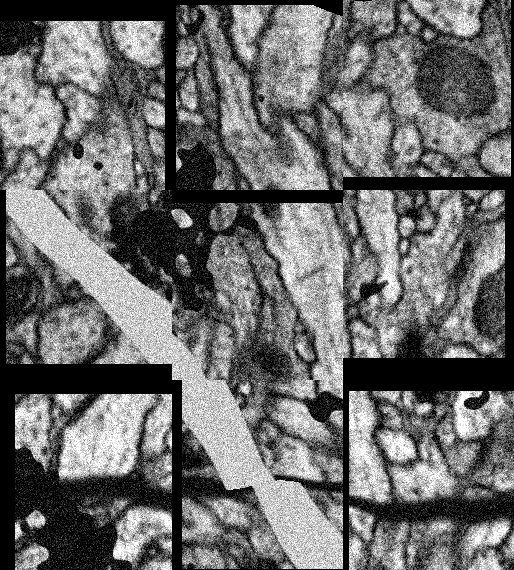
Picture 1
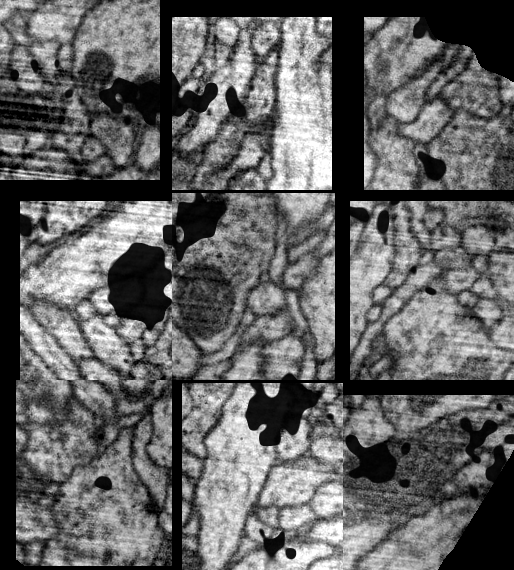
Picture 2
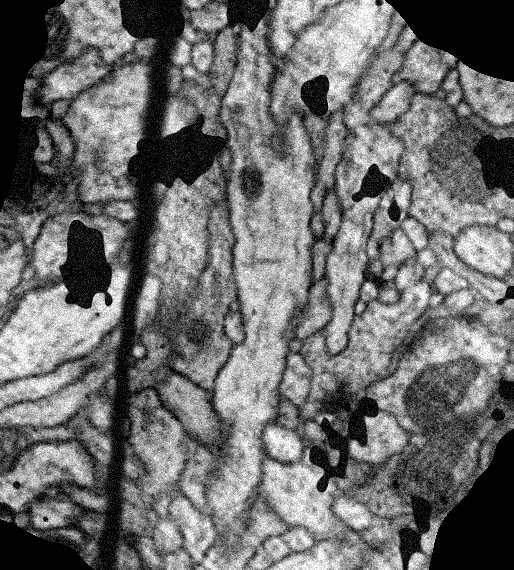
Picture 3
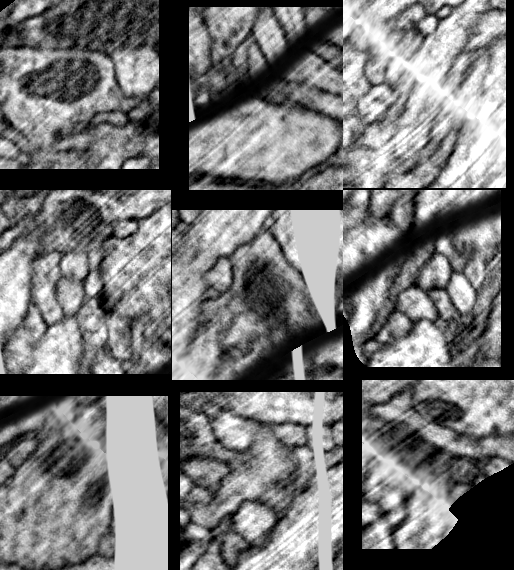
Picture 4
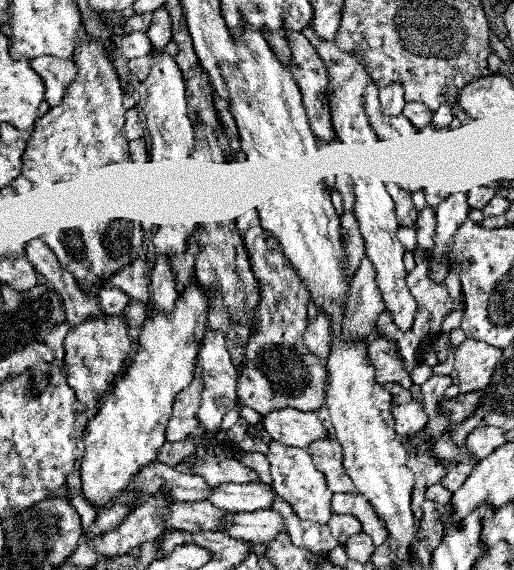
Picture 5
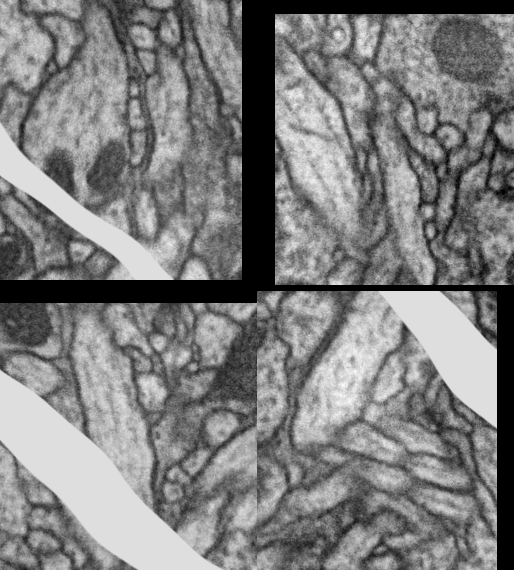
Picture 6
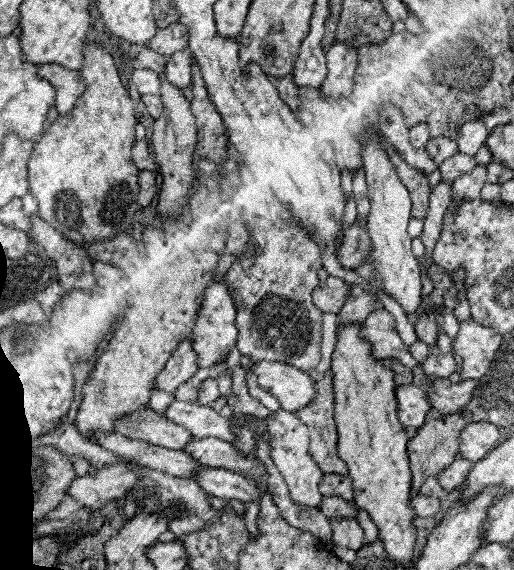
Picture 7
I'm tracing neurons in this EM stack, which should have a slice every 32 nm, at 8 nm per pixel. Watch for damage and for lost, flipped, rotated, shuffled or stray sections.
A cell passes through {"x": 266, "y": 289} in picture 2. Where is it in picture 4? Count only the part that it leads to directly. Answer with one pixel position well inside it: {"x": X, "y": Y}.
{"x": 219, "y": 277}

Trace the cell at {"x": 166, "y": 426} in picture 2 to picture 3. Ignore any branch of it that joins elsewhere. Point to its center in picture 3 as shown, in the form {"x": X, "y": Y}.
{"x": 158, "y": 437}

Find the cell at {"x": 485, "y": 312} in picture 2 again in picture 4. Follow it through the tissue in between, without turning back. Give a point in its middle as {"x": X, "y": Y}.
{"x": 5, "y": 147}

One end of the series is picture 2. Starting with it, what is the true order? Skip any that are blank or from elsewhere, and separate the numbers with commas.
2, 7, 6, 5, 4, 1, 3

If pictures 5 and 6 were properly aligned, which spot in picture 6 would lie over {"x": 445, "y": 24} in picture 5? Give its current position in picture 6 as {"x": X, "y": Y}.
{"x": 483, "y": 48}

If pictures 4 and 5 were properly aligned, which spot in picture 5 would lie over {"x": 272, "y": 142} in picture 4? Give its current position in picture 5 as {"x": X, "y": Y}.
{"x": 121, "y": 441}

